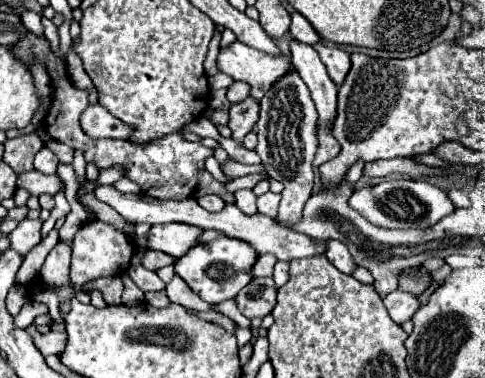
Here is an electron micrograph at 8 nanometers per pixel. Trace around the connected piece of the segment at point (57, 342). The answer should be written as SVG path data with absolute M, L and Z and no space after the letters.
M33 324L27 326L25 330L33 334L33 342L35 342L35 346L39 348L39 352L43 356L49 356L49 354L57 354L59 356L65 350L65 346L67 346L67 332L51 330L49 334L39 334Z

